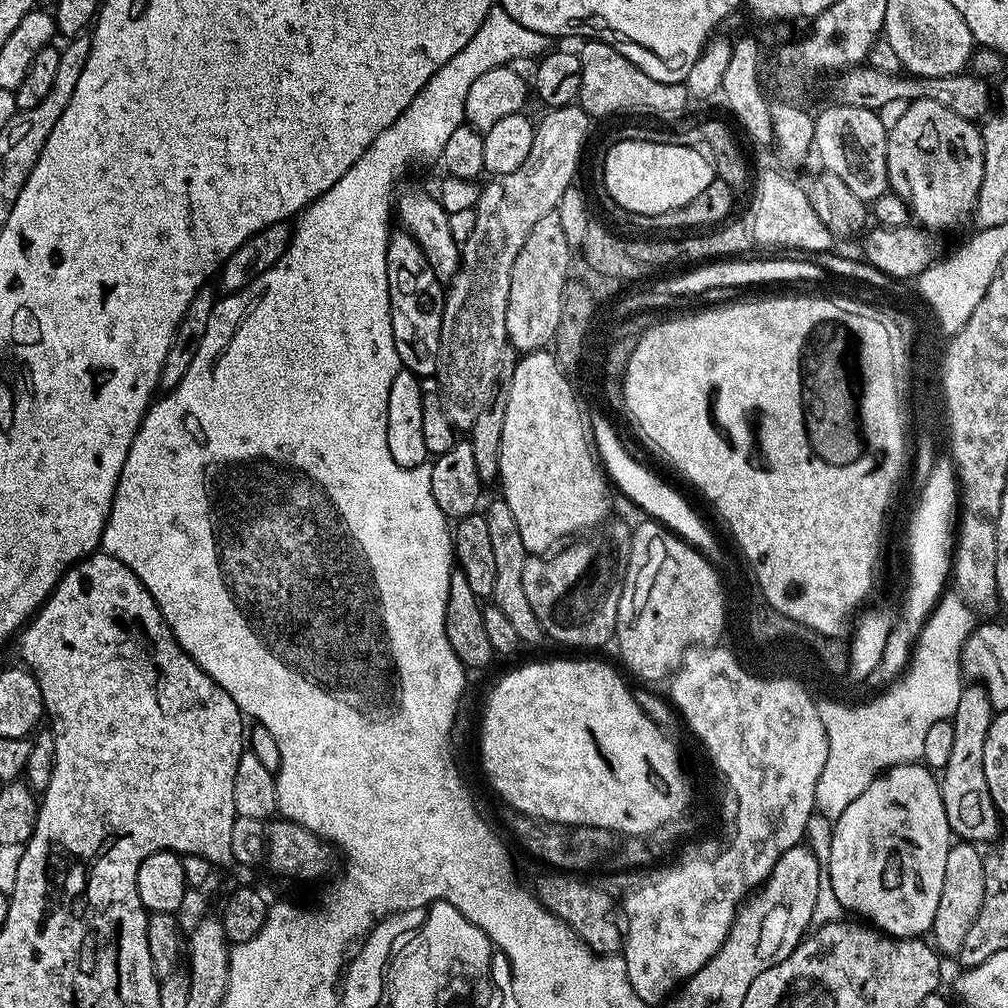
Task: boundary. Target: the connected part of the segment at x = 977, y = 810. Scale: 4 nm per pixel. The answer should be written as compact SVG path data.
M969 683L962 698L958 698L958 710L954 710L951 718L954 726L954 747L950 762L946 762L938 780L948 826L951 835L956 838L994 838L1000 834L998 832L1002 817L990 798L990 786L986 786L986 774L982 770L982 746L986 742L986 730L990 730L993 715L994 709L988 692L981 684Z

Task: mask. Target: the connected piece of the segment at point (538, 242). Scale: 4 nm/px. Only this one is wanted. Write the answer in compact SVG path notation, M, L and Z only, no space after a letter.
M556 212L545 214L530 230L514 270L510 270L510 298L506 302L506 334L517 353L547 349L555 341L558 322L562 322L564 279L574 263L574 249L562 234Z

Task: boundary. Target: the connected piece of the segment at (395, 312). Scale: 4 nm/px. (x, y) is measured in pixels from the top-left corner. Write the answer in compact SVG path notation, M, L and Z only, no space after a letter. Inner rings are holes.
M396 230L389 235L386 270L388 271L388 300L392 304L394 346L398 350L400 363L415 376L435 377L440 367L445 285L441 284L434 274L426 254L416 245L416 239L404 230Z

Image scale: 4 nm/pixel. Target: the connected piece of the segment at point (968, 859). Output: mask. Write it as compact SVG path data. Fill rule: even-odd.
M953 843L946 854L946 874L942 874L942 895L938 897L938 910L934 910L934 922L930 929L931 943L936 951L945 957L959 957L966 933L970 931L970 926L974 926L978 910L982 910L982 894L986 894L984 856L972 844L975 843Z

